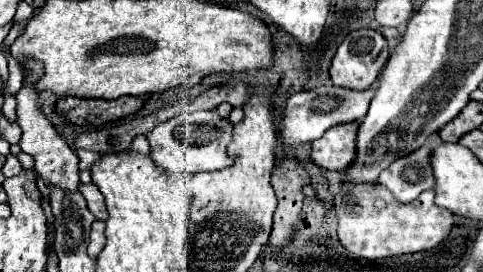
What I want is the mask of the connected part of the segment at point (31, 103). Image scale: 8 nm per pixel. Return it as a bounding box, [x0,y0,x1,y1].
[16,57,80,193]

